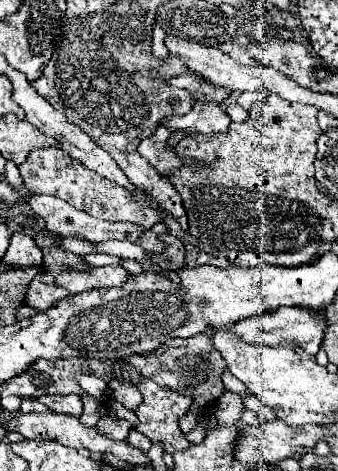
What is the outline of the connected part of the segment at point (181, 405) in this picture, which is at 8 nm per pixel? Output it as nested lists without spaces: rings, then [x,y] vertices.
[[[129,366],[123,368],[121,376],[123,376],[123,380],[133,382],[133,384],[141,390],[141,394],[143,394],[143,404],[141,404],[141,406],[137,408],[137,412],[135,412],[137,418],[139,418],[137,430],[139,430],[141,434],[145,434],[151,442],[163,442],[163,444],[165,444],[165,452],[169,452],[169,454],[173,454],[173,452],[177,452],[177,450],[189,448],[189,442],[187,442],[185,434],[183,434],[181,428],[179,428],[179,418],[189,410],[191,398],[185,398],[185,396],[181,396],[181,394],[177,394],[177,392],[173,392],[173,390],[163,390],[163,388],[159,388],[153,380],[147,380],[147,378],[139,376],[139,374],[137,374],[133,368],[129,368]]]

